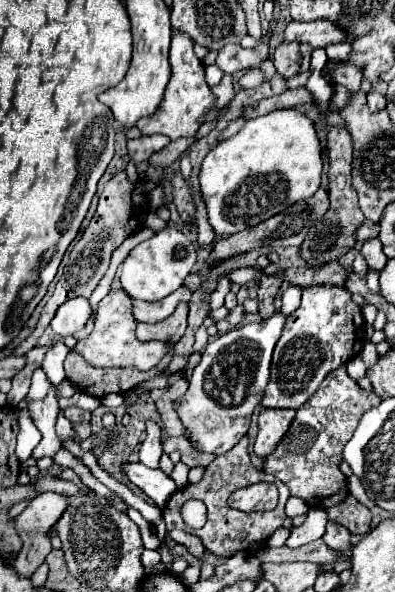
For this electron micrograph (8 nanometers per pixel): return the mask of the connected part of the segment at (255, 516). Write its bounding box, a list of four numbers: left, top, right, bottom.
[163,437,287,557]

